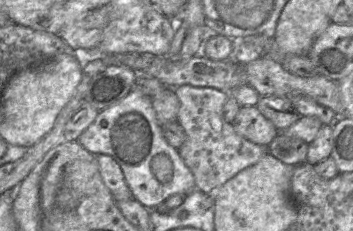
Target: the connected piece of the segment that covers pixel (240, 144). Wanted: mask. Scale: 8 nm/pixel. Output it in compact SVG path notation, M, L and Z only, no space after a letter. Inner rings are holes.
M191 85L178 86L174 91L180 102L176 121L186 134L186 139L178 152L194 175L196 189L214 195L222 185L240 171L256 164L267 152L266 147L240 136L233 125L225 120L223 106L230 92Z

